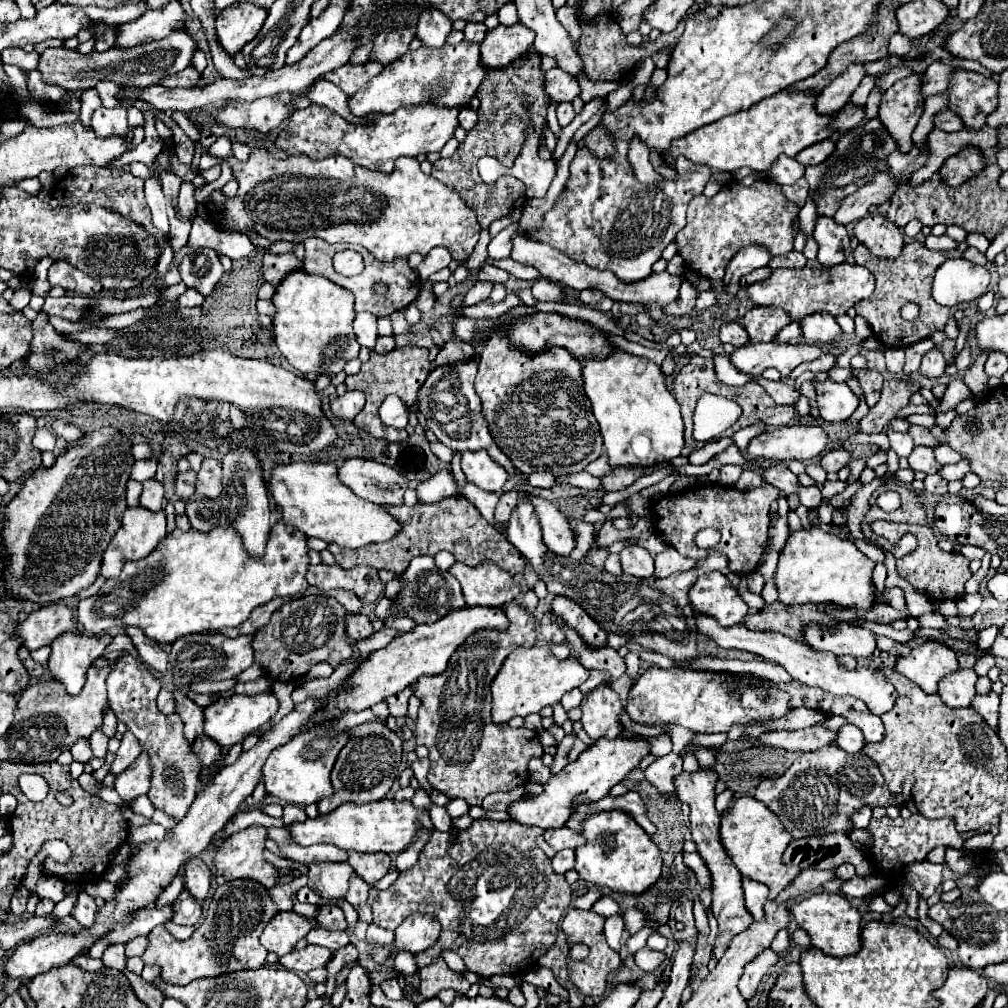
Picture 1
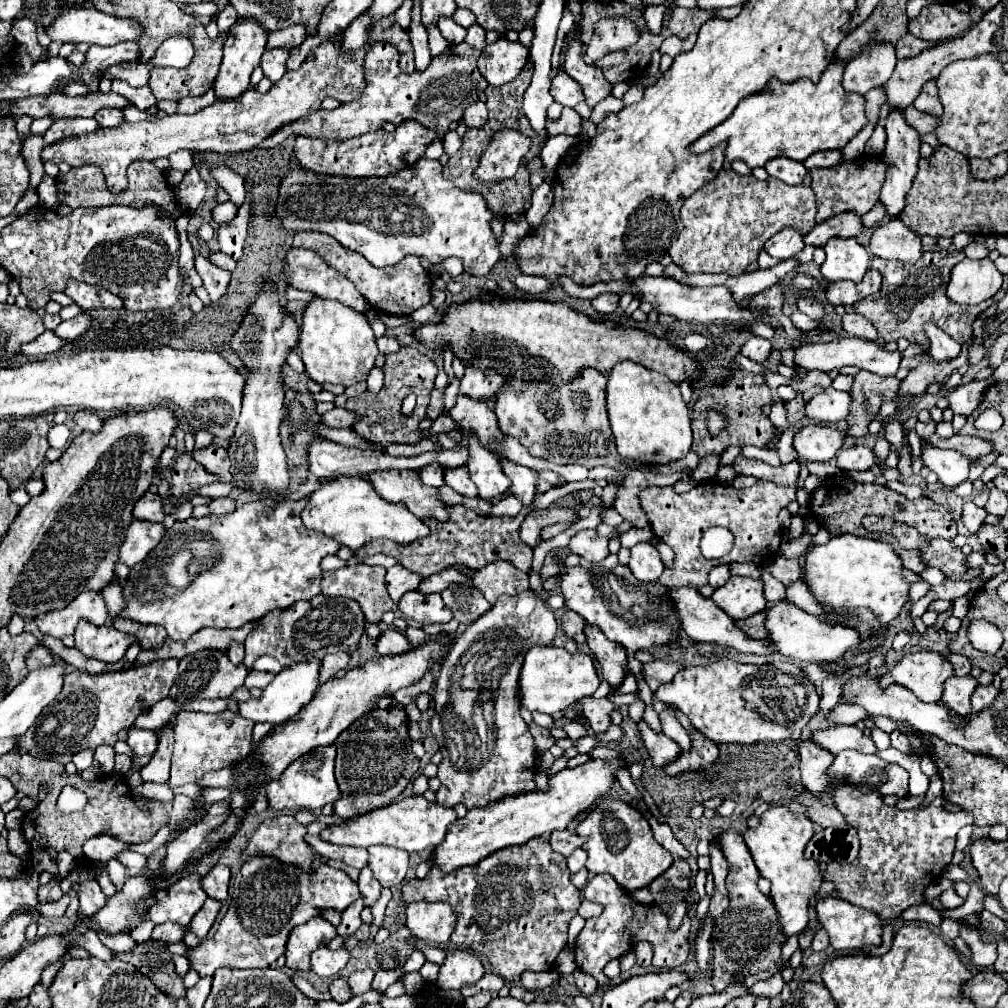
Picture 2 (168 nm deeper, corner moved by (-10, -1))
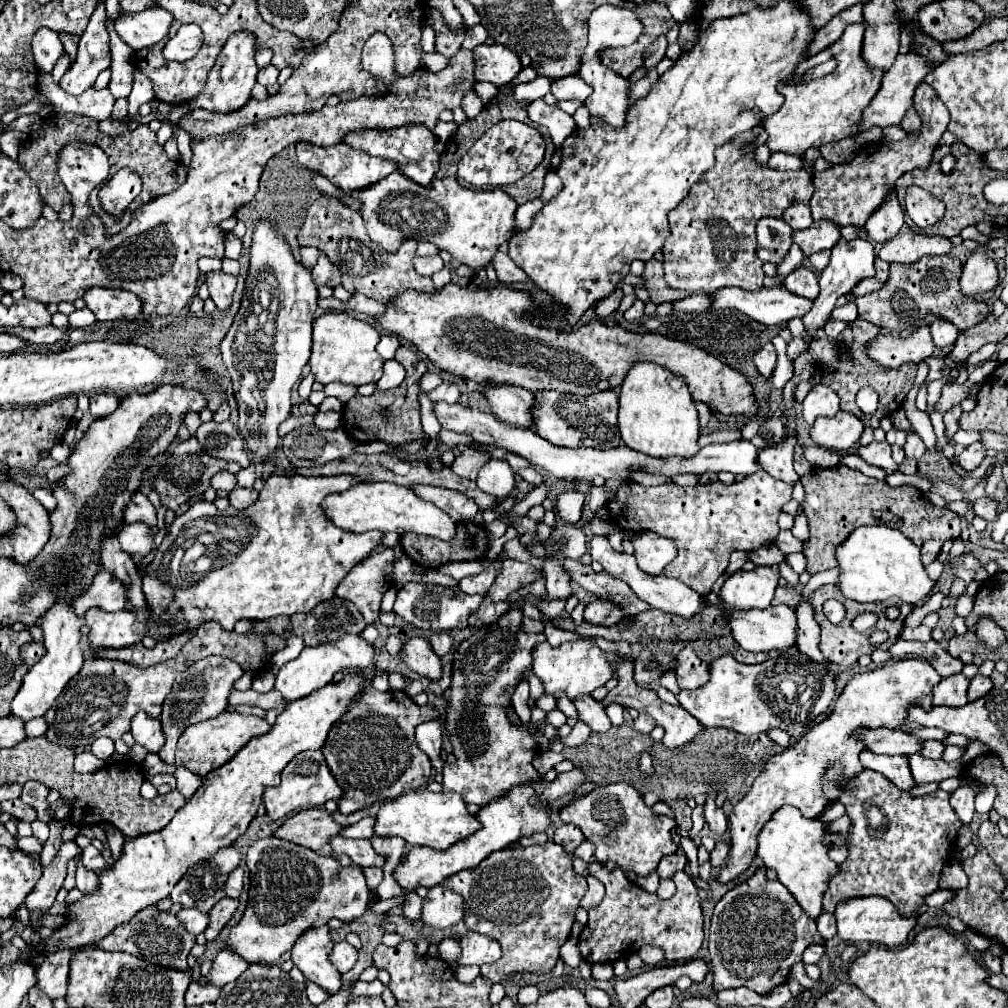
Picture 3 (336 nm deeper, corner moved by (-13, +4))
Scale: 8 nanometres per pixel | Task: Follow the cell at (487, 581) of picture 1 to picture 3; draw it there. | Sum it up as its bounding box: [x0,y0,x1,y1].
[487,559,541,601]

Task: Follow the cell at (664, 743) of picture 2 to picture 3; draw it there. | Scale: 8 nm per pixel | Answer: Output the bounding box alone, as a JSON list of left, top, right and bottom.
[635,715,655,733]

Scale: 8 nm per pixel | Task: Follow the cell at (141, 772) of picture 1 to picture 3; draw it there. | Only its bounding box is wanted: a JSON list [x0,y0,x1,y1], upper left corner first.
[159,655,243,765]

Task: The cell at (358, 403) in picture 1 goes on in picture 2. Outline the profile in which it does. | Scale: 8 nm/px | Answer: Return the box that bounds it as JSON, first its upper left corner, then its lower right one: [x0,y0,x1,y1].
[322,408,356,428]

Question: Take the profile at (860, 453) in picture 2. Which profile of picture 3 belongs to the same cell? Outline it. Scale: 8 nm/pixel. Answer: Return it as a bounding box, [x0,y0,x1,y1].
[857,441,899,475]

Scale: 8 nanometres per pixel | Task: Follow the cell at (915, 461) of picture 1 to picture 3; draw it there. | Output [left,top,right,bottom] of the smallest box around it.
[953,443,985,471]

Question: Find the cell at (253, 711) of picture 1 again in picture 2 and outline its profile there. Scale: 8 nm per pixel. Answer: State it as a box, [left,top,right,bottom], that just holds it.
[238,660,322,724]

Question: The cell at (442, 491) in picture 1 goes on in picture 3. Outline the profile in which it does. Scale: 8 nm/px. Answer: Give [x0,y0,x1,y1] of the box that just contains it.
[451,447,489,479]

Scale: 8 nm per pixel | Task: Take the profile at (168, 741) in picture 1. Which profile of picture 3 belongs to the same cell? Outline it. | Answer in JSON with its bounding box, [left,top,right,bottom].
[175,711,271,775]

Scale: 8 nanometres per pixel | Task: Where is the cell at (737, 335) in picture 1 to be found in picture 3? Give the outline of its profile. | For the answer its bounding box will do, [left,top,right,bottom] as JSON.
[753,343,775,377]

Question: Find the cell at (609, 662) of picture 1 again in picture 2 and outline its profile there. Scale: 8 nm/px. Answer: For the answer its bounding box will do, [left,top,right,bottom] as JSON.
[644,660,684,692]

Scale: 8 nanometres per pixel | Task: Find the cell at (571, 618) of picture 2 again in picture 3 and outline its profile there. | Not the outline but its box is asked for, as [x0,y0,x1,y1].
[583,599,621,625]

